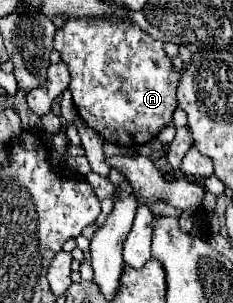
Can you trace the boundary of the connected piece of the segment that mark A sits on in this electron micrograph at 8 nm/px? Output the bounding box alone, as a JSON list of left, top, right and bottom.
[55,17,185,147]

